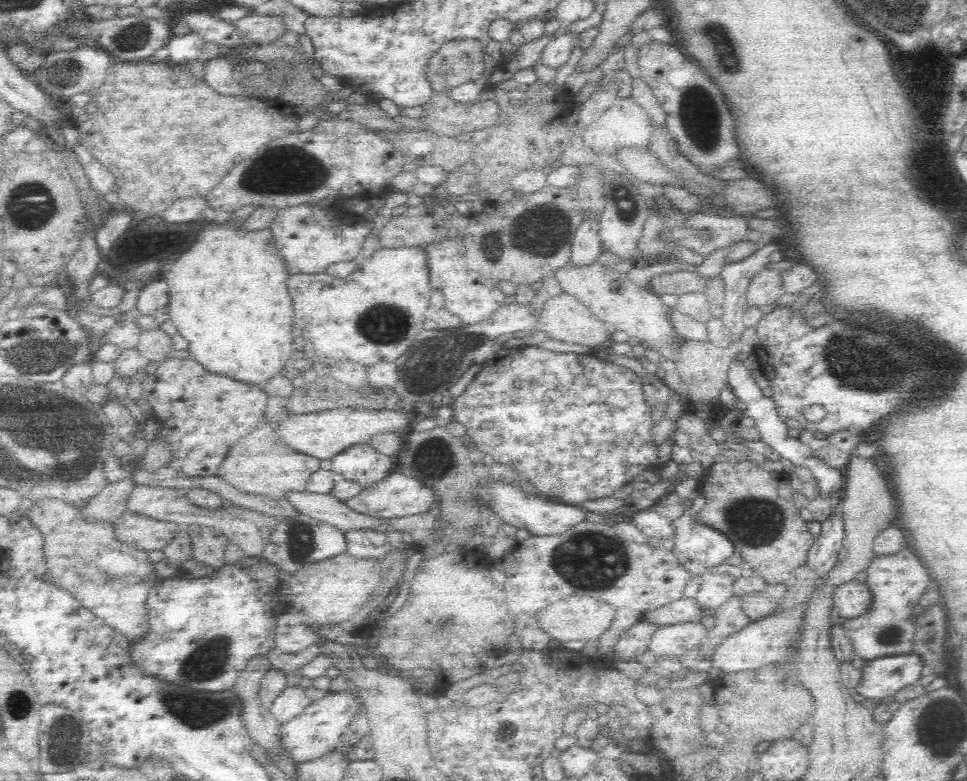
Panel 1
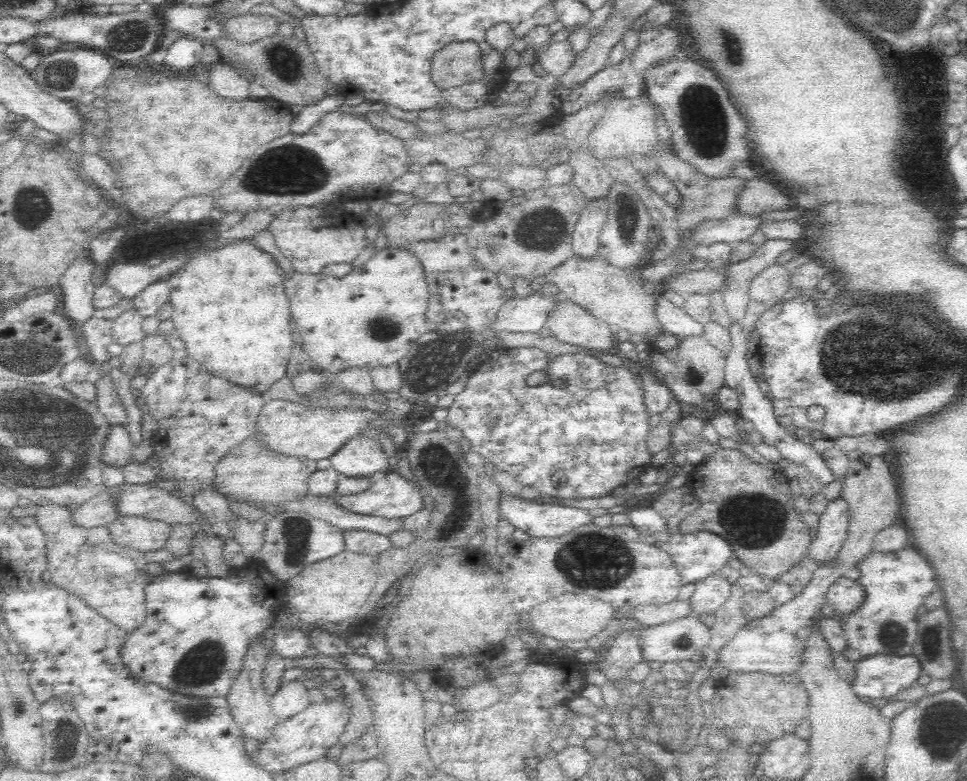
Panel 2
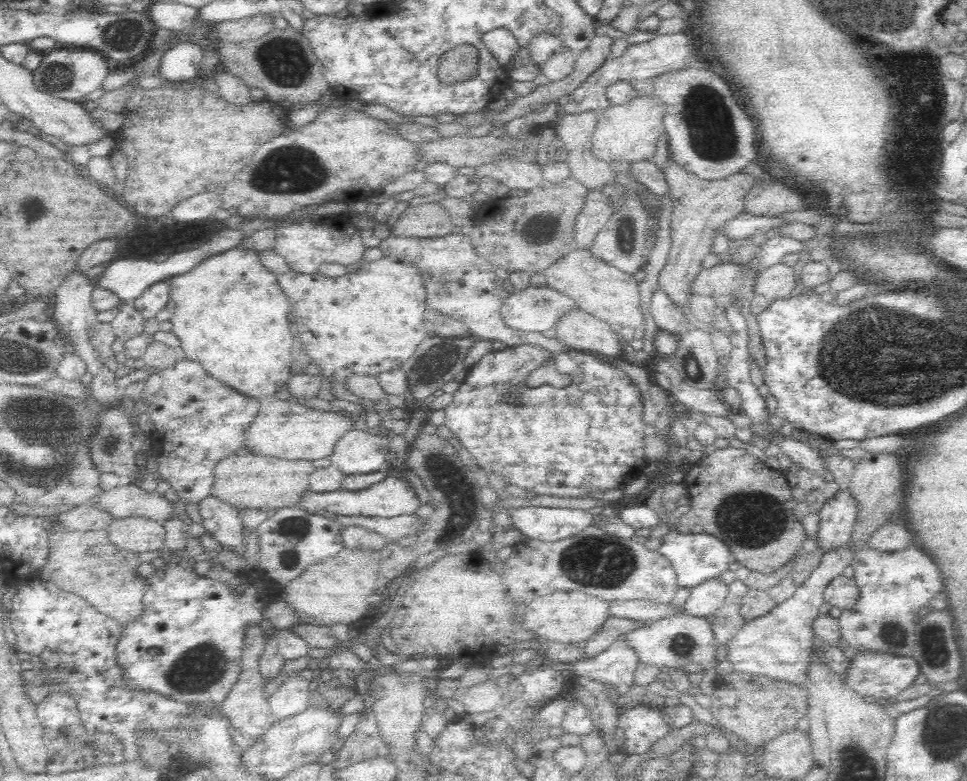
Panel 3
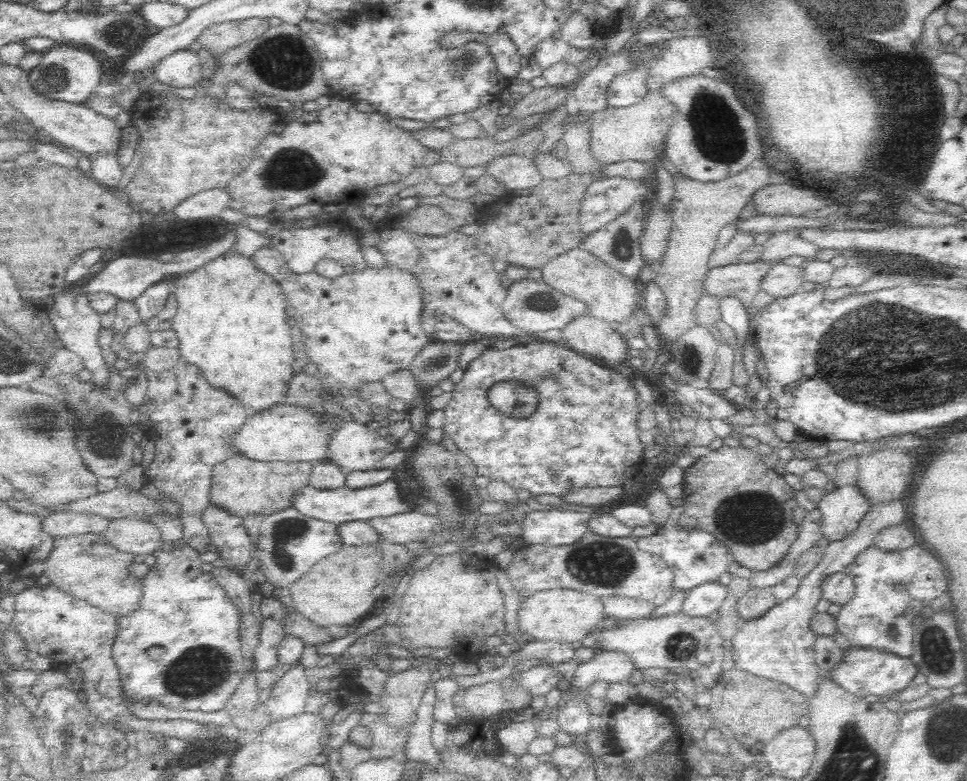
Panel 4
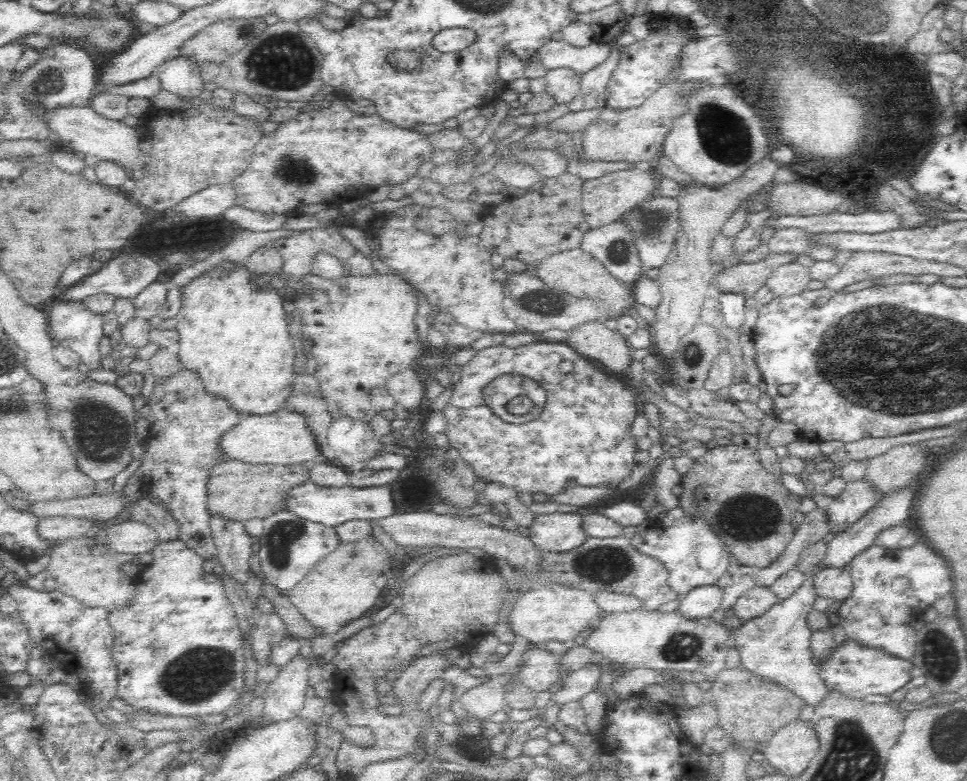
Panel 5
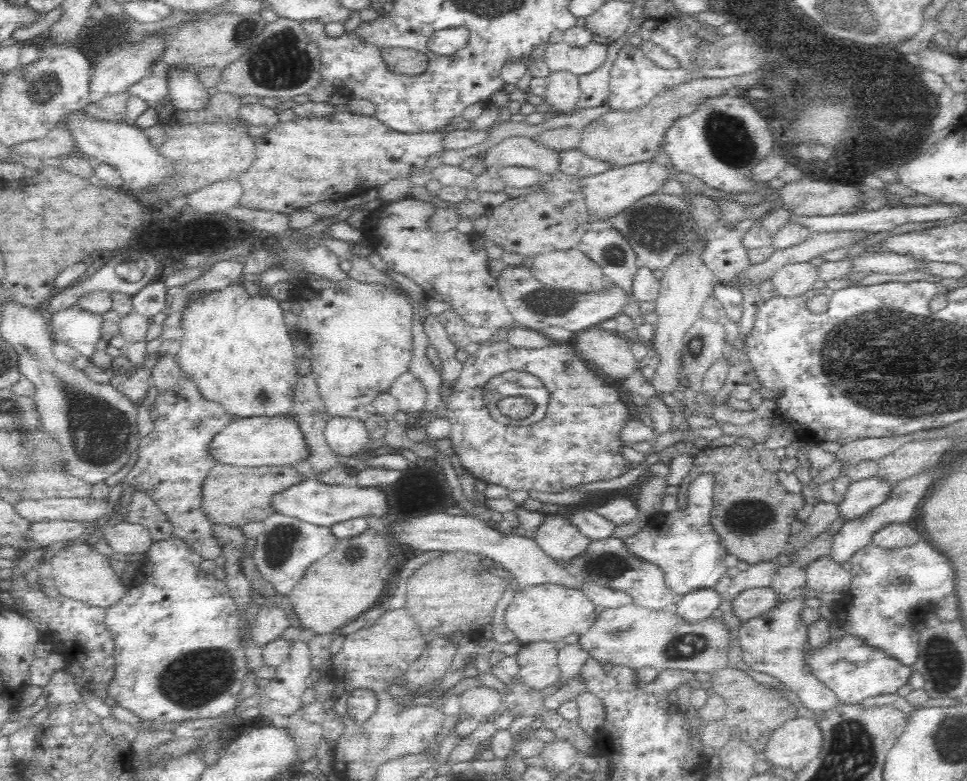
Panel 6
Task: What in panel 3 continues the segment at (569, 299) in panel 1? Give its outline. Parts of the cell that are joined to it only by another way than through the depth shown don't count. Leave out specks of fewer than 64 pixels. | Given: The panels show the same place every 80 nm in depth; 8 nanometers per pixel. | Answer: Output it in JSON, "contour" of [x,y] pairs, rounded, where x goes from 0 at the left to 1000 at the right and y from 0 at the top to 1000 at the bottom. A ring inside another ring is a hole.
{"contour":[[[597,392],[583,399],[572,421],[577,437],[593,448],[610,451],[628,461],[647,456],[637,421]]]}

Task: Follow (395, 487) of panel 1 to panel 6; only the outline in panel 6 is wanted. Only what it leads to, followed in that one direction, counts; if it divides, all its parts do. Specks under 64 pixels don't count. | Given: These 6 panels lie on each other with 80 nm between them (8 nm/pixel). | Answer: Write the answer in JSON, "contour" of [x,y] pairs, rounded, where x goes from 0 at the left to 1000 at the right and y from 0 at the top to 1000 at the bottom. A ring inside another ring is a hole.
{"contour":[[[323,609],[314,611],[312,617],[294,627],[292,631],[285,633],[279,645],[283,648],[285,657],[339,676],[365,663],[378,663],[382,661],[395,663],[395,661],[401,658],[399,633],[393,630],[391,625],[339,622]]]}

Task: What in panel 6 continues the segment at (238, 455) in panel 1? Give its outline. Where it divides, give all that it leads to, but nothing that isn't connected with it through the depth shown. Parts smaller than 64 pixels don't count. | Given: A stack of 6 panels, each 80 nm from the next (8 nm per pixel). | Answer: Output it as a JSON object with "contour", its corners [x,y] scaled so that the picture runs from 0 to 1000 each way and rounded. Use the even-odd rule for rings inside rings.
{"contour":[[[223,594],[218,602],[209,625],[209,652],[220,671],[250,673],[254,668],[272,667],[284,657],[282,643],[285,633],[300,626],[312,617],[306,597],[252,598],[238,594]]]}

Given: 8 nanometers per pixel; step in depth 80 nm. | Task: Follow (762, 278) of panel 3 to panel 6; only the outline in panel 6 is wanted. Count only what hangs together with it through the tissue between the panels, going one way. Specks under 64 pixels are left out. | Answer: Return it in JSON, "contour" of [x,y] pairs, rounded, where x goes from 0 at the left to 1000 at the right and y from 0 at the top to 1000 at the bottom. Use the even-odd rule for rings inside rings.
{"contour":[[[824,335],[802,346],[796,356],[802,376],[819,382],[836,373],[842,374],[840,365],[844,361],[846,344],[838,337]]]}

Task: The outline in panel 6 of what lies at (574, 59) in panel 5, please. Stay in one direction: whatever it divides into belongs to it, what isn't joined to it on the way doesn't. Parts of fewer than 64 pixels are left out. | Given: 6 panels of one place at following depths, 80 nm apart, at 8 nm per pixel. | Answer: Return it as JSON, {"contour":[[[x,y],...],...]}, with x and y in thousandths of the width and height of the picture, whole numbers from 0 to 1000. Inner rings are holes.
{"contour":[[[582,51],[565,56],[560,76],[569,92],[585,90],[600,97],[620,87],[627,77],[627,70],[627,56],[613,51],[605,60],[594,60]]]}

